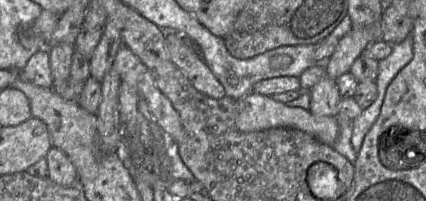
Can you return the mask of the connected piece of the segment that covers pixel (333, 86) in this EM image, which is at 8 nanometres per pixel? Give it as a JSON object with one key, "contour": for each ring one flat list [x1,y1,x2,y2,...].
{"contour":[[324,75,309,92,311,97,309,111,313,115,336,117,338,103,341,100,337,80]]}

